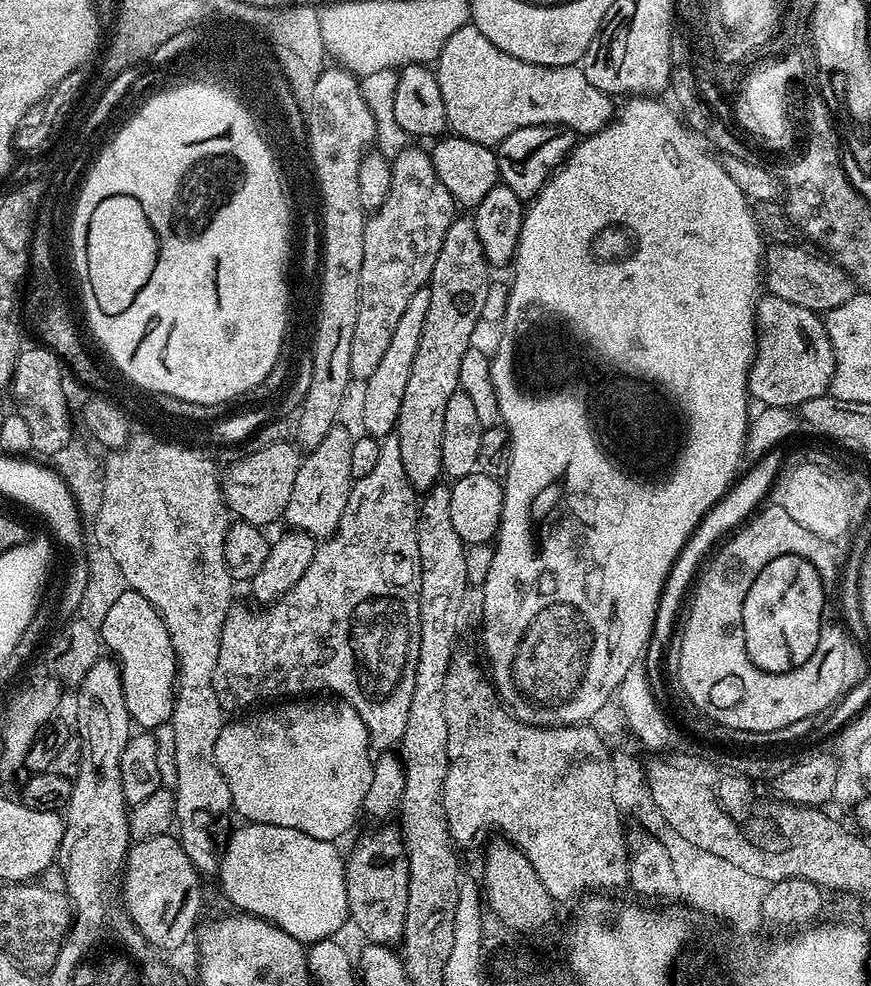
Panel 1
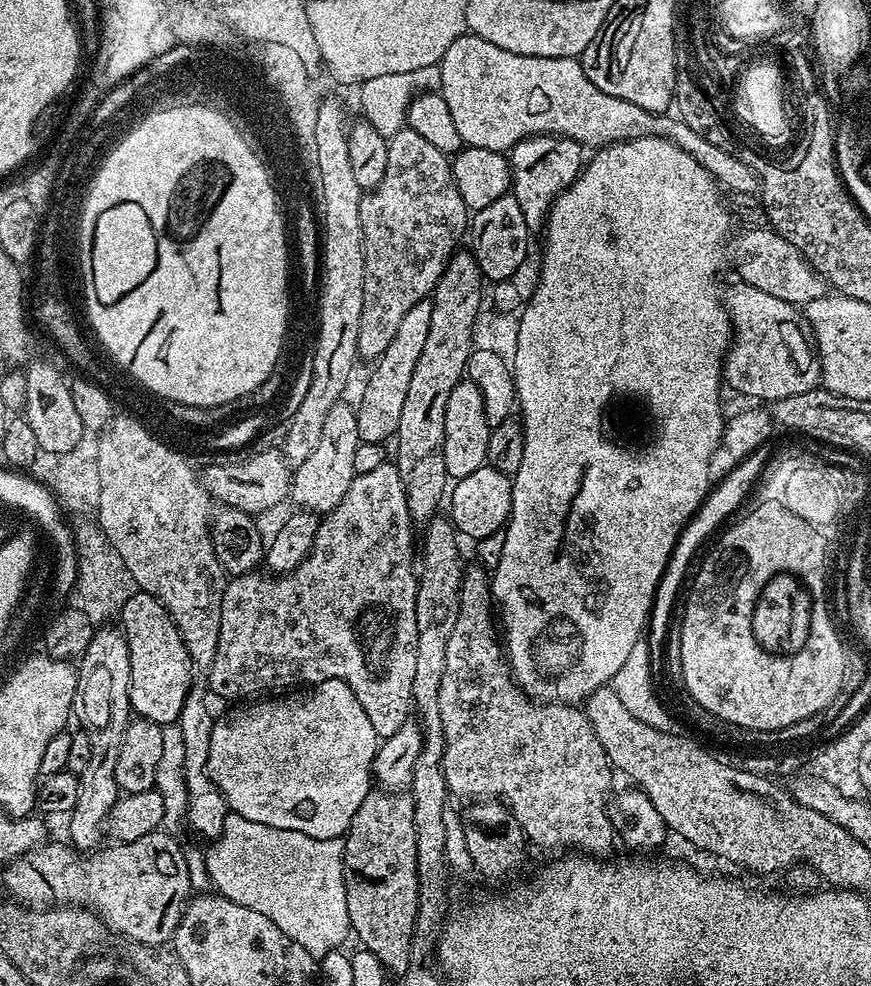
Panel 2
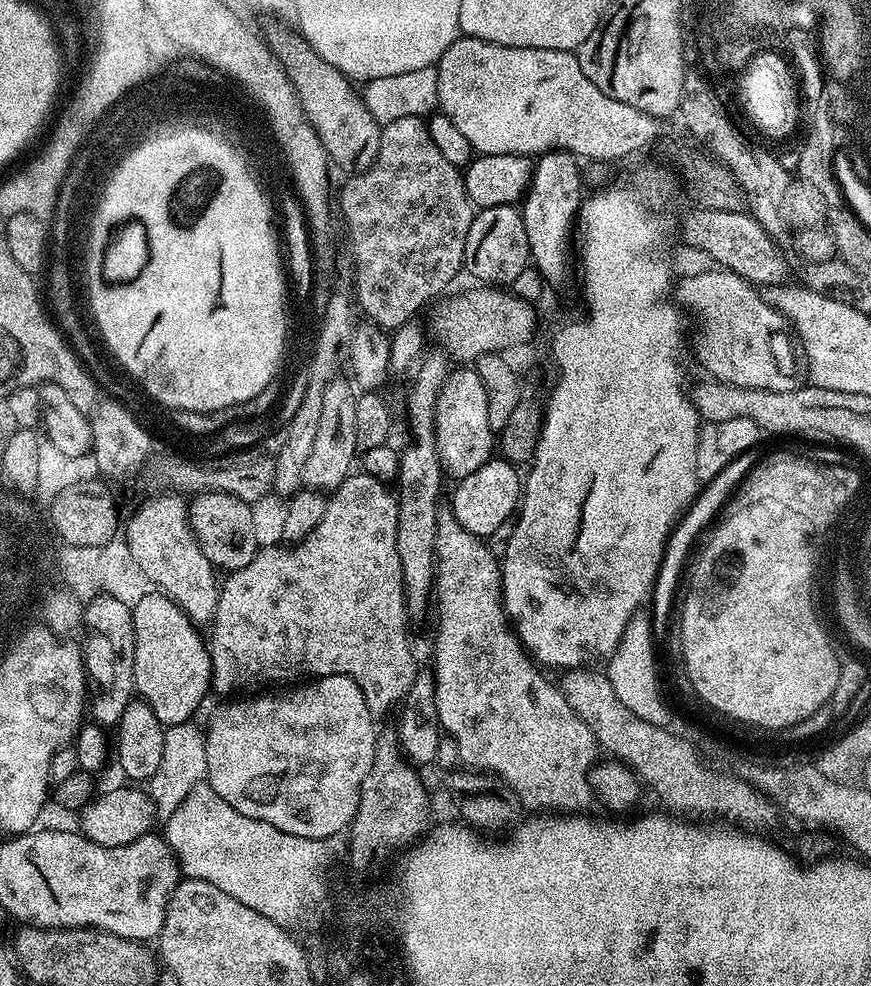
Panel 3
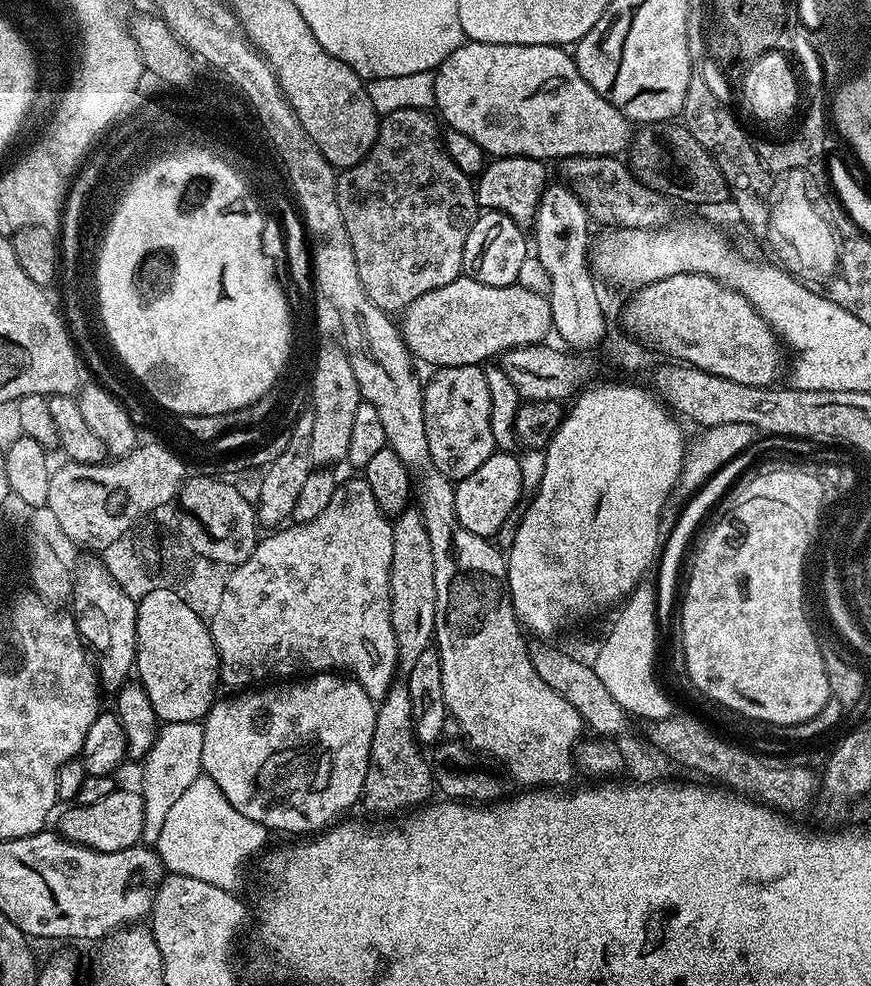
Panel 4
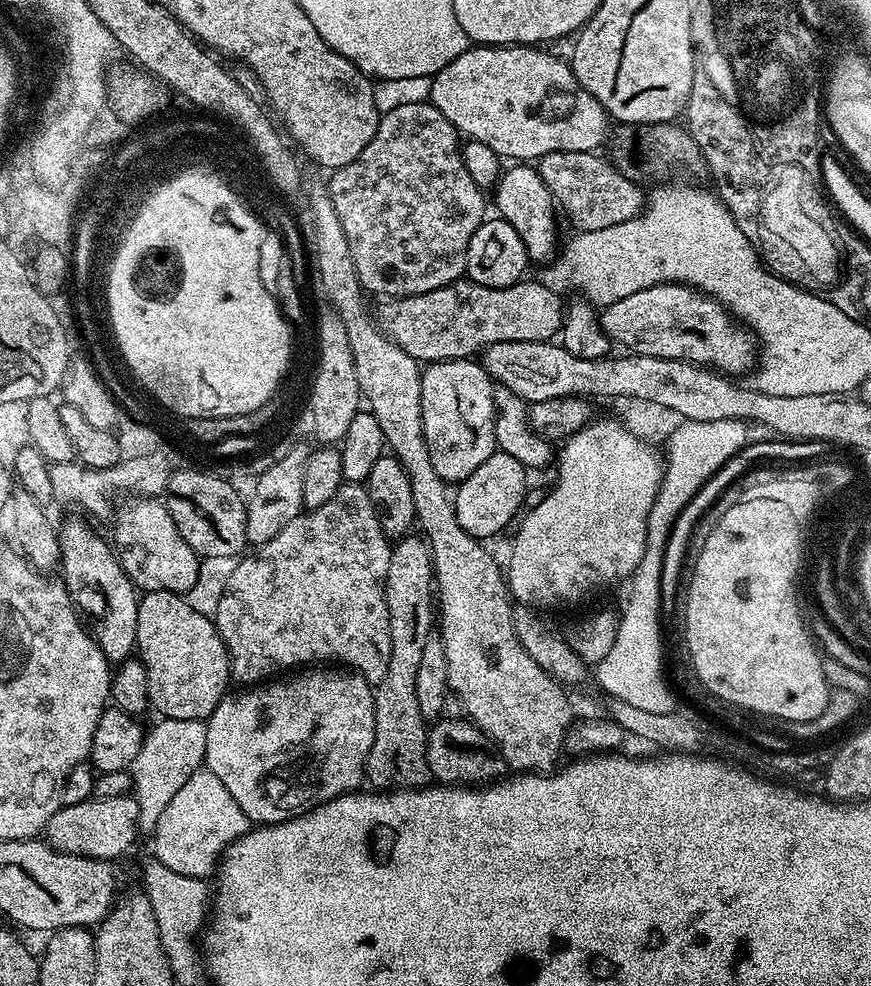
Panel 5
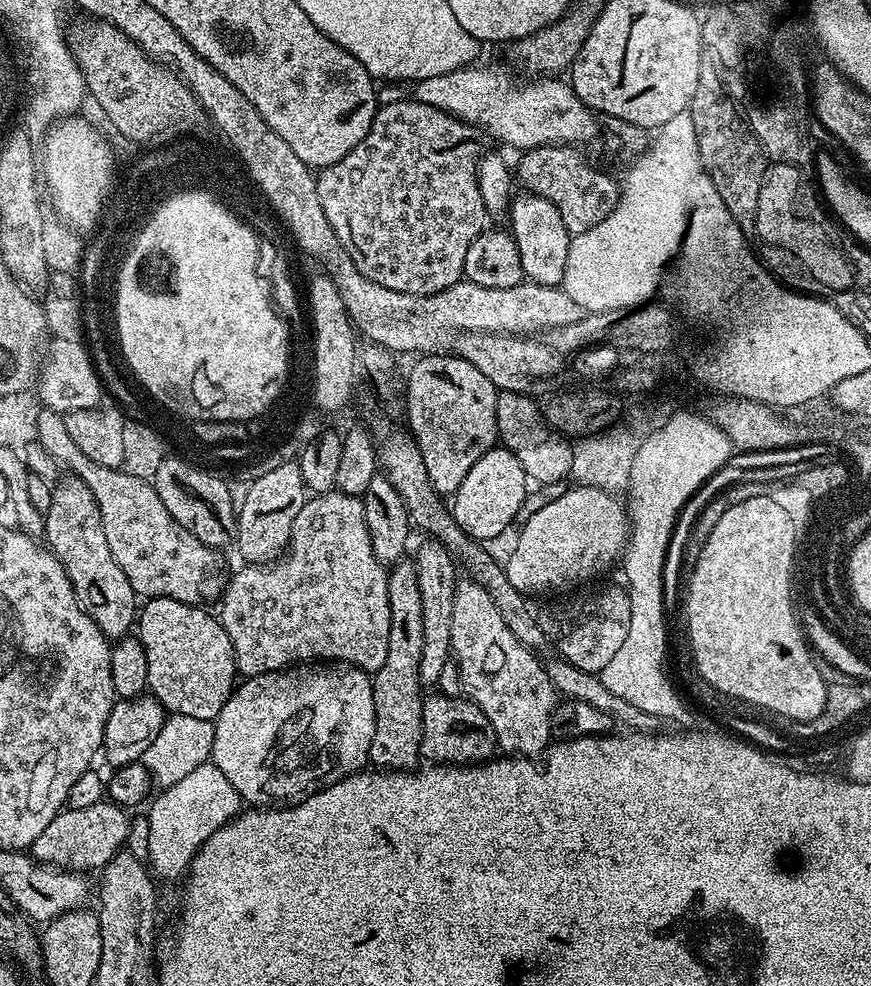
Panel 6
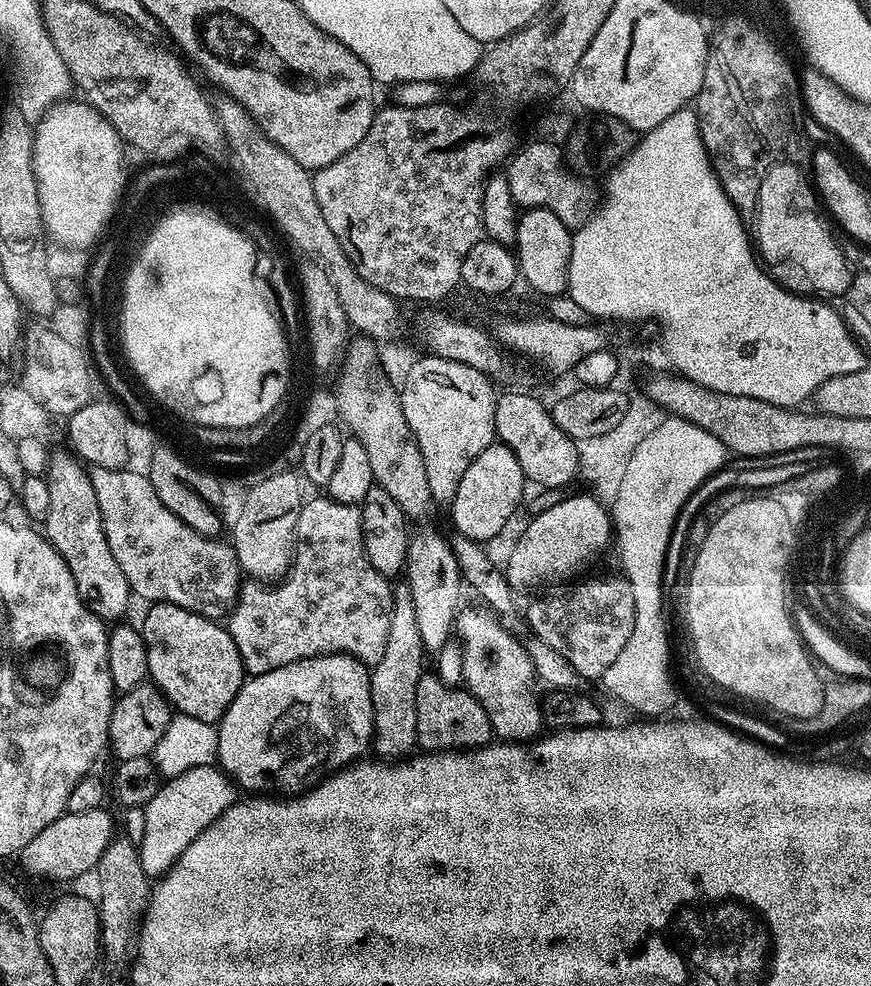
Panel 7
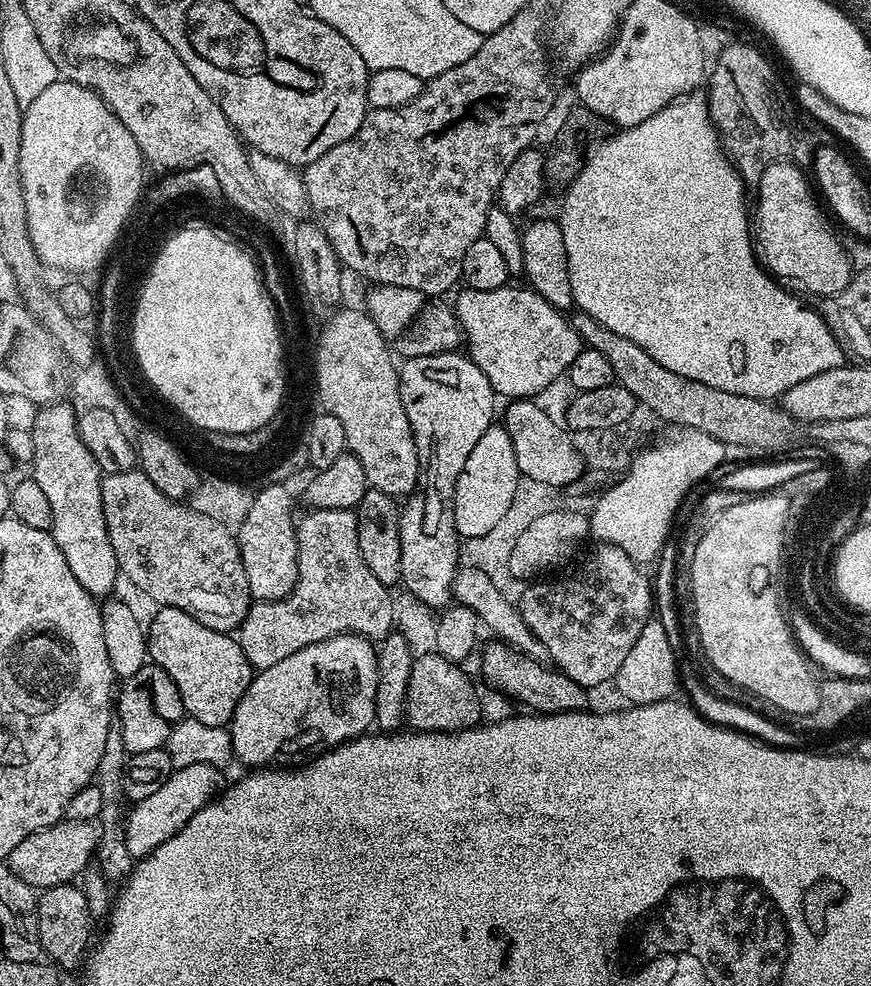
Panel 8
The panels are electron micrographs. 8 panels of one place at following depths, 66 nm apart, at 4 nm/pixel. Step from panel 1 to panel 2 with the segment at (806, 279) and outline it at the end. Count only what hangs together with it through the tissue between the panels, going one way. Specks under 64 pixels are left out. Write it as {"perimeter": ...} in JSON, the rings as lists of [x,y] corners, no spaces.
{"perimeter":[[[747,227],[742,231],[744,232],[736,242],[733,241],[732,247],[734,246],[734,262],[739,274],[737,277],[743,283],[797,306],[809,304],[827,295],[827,281],[818,275],[797,247],[782,238],[775,229]]]}

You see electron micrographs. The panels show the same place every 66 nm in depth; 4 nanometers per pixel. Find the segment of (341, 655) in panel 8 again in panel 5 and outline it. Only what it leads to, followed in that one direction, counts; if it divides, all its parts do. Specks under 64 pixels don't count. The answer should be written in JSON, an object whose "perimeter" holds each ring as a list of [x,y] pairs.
{"perimeter":[[[300,670],[287,678],[245,687],[237,696],[229,694],[206,721],[203,767],[230,790],[230,798],[238,802],[253,825],[280,824],[301,816],[320,804],[359,789],[365,779],[364,763],[368,761],[376,725],[373,685],[355,670],[312,671],[316,670]]]}

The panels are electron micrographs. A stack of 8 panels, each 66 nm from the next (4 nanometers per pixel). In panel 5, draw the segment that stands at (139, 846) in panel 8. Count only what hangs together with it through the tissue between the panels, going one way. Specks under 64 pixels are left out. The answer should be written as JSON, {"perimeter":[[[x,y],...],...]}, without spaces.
{"perimeter":[[[201,770],[186,778],[182,790],[170,798],[158,826],[150,834],[150,847],[160,862],[178,874],[208,878],[218,868],[218,861],[238,837],[250,831],[248,815],[230,798],[230,790],[214,778],[214,774]]]}

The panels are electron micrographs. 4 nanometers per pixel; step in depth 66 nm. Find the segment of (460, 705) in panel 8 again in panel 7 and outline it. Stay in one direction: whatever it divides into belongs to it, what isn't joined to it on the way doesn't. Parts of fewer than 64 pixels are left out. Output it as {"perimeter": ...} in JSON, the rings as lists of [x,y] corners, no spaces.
{"perimeter":[[[425,674],[418,682],[416,717],[416,743],[430,752],[471,750],[489,743],[494,736],[486,710],[482,710],[472,693],[460,686],[447,685],[435,674]]]}

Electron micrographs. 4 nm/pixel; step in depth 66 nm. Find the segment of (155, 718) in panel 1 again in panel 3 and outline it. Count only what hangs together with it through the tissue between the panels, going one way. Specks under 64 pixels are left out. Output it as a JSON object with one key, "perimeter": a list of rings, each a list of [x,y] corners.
{"perimeter":[[[159,590],[147,592],[137,604],[131,605],[132,621],[134,622],[134,682],[136,683],[136,692],[139,693],[143,699],[147,700],[150,710],[154,710],[154,714],[158,714],[158,722],[162,722],[166,726],[169,724],[186,724],[193,719],[192,715],[200,708],[200,703],[204,700],[204,695],[209,695],[212,687],[212,655],[208,652],[208,644],[200,637],[201,629],[193,624],[190,617],[188,617],[180,607],[175,604],[172,599],[165,596]]]}

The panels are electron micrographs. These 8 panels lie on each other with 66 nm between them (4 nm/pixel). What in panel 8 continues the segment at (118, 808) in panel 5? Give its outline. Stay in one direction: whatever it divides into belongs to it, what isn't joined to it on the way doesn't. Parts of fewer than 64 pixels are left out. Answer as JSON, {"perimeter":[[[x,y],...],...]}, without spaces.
{"perimeter":[[[65,818],[59,824],[43,828],[22,838],[22,842],[18,842],[18,846],[14,846],[14,850],[10,850],[6,861],[7,866],[18,878],[22,878],[22,882],[26,882],[26,886],[30,886],[34,890],[73,883],[77,879],[75,876],[91,860],[93,863],[94,857],[97,855],[96,832],[98,836],[98,828],[95,823],[78,822]]]}

